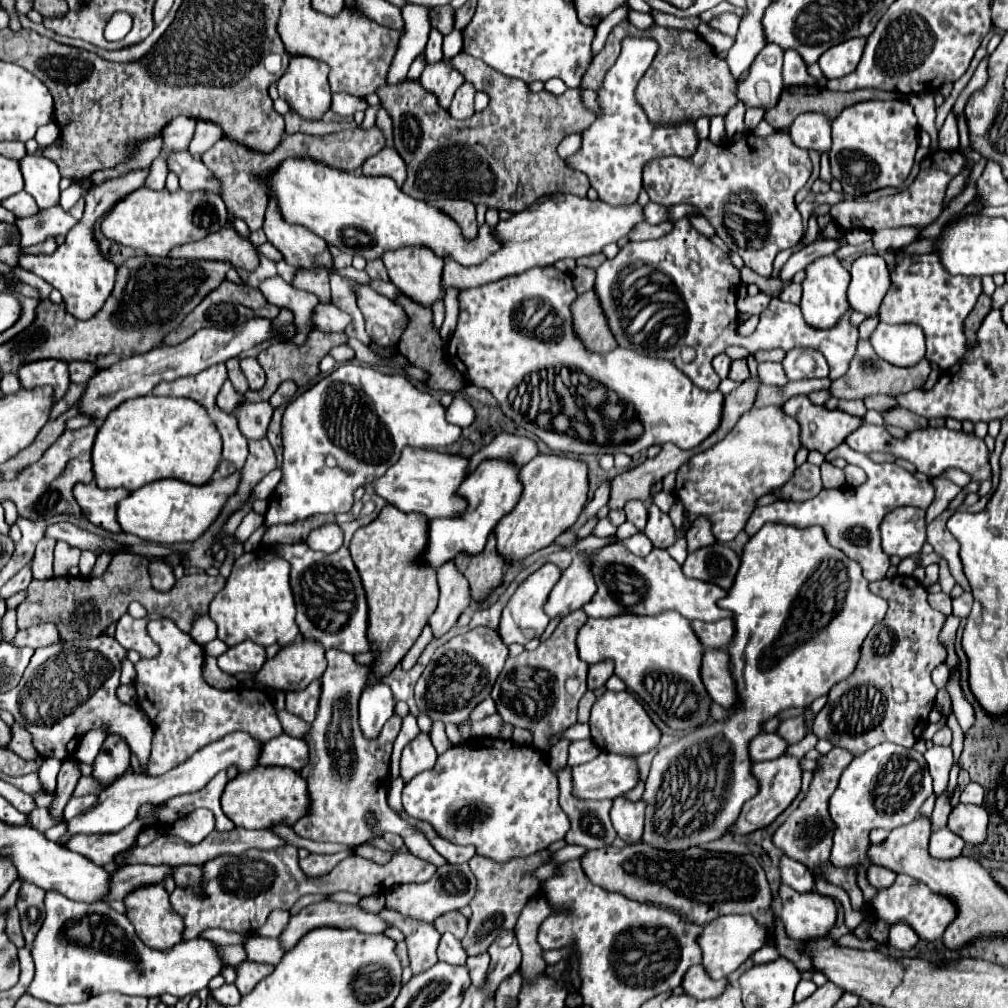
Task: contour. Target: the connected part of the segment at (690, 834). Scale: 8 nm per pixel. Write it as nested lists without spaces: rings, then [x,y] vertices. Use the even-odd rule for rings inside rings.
[[[766,523],[748,539],[734,585],[730,587],[728,597],[718,601],[718,607],[736,613],[736,635],[728,653],[738,683],[740,705],[728,721],[698,727],[656,753],[646,779],[646,791],[642,795],[648,803],[642,839],[644,843],[666,851],[686,849],[726,835],[726,829],[738,817],[744,801],[758,791],[756,781],[750,775],[752,763],[746,755],[746,747],[750,739],[760,733],[760,723],[788,707],[806,707],[816,697],[826,695],[834,683],[846,679],[858,663],[862,639],[884,619],[888,609],[886,601],[868,589],[868,581],[864,579],[858,563],[826,541],[822,527],[812,525],[798,529],[784,523]]]

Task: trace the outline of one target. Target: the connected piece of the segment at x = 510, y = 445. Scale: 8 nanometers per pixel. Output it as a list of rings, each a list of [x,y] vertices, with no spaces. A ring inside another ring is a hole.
[[[498,433],[494,437],[494,441],[486,447],[482,447],[476,455],[472,455],[470,459],[470,471],[474,471],[474,467],[482,461],[482,459],[490,459],[490,457],[500,457],[500,459],[514,459],[514,463],[518,463],[518,467],[526,465],[530,459],[534,459],[538,455],[538,445],[536,441],[522,437],[522,435],[512,435],[512,433]]]

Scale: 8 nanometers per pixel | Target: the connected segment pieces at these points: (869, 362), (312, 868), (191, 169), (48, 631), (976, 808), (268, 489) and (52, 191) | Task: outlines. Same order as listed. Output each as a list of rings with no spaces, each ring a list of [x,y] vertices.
[[[860,341],[858,343],[858,351],[850,363],[850,369],[844,377],[832,381],[832,387],[830,387],[830,393],[838,399],[862,399],[866,395],[898,395],[898,393],[906,393],[906,391],[912,391],[916,387],[922,387],[924,381],[928,379],[932,367],[930,367],[930,361],[928,359],[922,359],[918,365],[914,367],[894,367],[890,363],[886,363],[884,359],[880,359],[870,341]]]
[[[350,847],[350,851],[340,851],[334,855],[318,855],[318,853],[310,853],[306,859],[300,859],[300,867],[308,877],[320,877],[330,873],[342,859],[354,855],[352,851],[354,847]]]
[[[188,151],[170,155],[170,169],[178,175],[180,187],[184,191],[204,191],[222,195],[222,183],[214,173],[198,159],[190,157]]]
[[[40,623],[40,625],[28,627],[28,629],[20,629],[12,643],[18,647],[38,649],[38,647],[46,647],[46,645],[56,643],[56,641],[60,641],[58,627],[54,623]]]
[[[958,803],[948,817],[948,829],[960,835],[966,843],[982,843],[986,839],[986,825],[988,813],[980,805]]]
[[[274,469],[272,473],[268,473],[256,487],[254,487],[254,493],[252,493],[252,497],[256,497],[256,499],[268,499],[268,495],[274,491],[274,487],[278,485],[278,481],[280,481],[280,477],[282,477],[282,473],[280,473],[280,469]]]
[[[42,153],[26,155],[20,159],[20,169],[24,175],[26,191],[36,199],[40,209],[58,205],[60,201],[60,173],[56,163],[46,159]]]

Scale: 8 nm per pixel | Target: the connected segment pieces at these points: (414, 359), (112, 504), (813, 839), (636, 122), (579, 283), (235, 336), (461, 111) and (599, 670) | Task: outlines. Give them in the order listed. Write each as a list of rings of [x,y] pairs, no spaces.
[[[400,295],[396,299],[396,303],[400,303],[406,311],[406,315],[410,317],[410,323],[398,343],[398,349],[404,357],[408,357],[408,361],[416,367],[422,367],[426,371],[430,371],[430,379],[428,379],[428,387],[432,389],[440,389],[440,391],[448,391],[448,393],[456,393],[460,389],[464,389],[466,381],[462,377],[462,373],[456,371],[454,365],[448,363],[446,355],[444,355],[444,341],[440,339],[440,333],[438,329],[434,327],[434,321],[432,321],[432,309],[422,305],[422,303],[416,303],[412,299],[406,299],[404,295]]]
[[[94,481],[88,485],[78,483],[74,487],[74,497],[82,509],[82,515],[96,527],[102,527],[110,533],[122,533],[122,527],[116,519],[116,507],[128,495],[130,491],[126,491],[124,487],[100,489]]]
[[[832,749],[828,755],[822,755],[818,759],[818,767],[814,769],[814,777],[810,781],[806,797],[790,813],[790,817],[776,829],[772,843],[778,849],[782,849],[784,855],[788,855],[790,859],[796,859],[802,865],[806,865],[814,879],[822,877],[828,883],[842,887],[850,895],[852,909],[858,911],[864,905],[864,895],[862,895],[858,881],[856,881],[858,871],[854,871],[854,867],[834,867],[830,863],[830,839],[834,835],[834,821],[830,819],[830,813],[828,813],[828,799],[836,789],[840,773],[850,765],[852,759],[854,759],[854,755],[850,755],[850,751],[842,751],[842,749]]]
[[[654,39],[622,41],[622,53],[618,57],[618,63],[612,65],[604,79],[602,91],[598,91],[602,117],[598,117],[596,123],[582,133],[582,149],[570,159],[566,159],[570,167],[580,169],[590,177],[592,187],[598,191],[598,199],[614,207],[628,207],[638,201],[638,195],[642,191],[642,173],[652,159],[670,155],[690,157],[690,153],[694,153],[698,145],[694,125],[654,129],[634,99],[634,87],[638,85],[644,69],[650,67],[656,49],[658,45],[654,43]]]
[[[576,267],[574,269],[574,289],[576,289],[576,293],[582,295],[582,293],[590,291],[592,285],[594,285],[594,277],[596,277],[594,269],[590,269],[590,267]]]
[[[252,317],[244,321],[242,325],[230,327],[230,329],[218,329],[218,327],[204,327],[198,329],[190,339],[186,339],[180,345],[160,345],[148,353],[126,357],[118,363],[114,363],[108,369],[100,369],[84,387],[80,399],[78,399],[78,413],[90,419],[106,419],[106,415],[116,409],[120,403],[132,397],[142,397],[152,393],[154,385],[160,381],[174,381],[178,377],[196,375],[216,363],[226,363],[232,357],[238,357],[240,353],[262,345],[266,341],[290,341],[298,333],[296,323],[286,323],[276,329],[274,319],[266,317]]]
[[[468,81],[458,87],[458,91],[452,99],[452,105],[448,107],[448,111],[454,119],[468,119],[470,115],[474,115],[474,93],[476,93],[476,89]]]
[[[602,661],[602,663],[590,665],[590,671],[588,671],[588,689],[594,691],[596,687],[604,685],[610,679],[612,673],[614,673],[614,663],[612,661]]]

